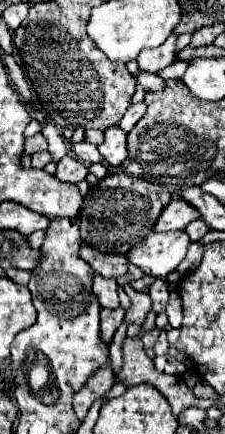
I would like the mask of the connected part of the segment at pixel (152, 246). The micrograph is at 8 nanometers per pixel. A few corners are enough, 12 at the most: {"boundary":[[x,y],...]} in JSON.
{"boundary":[[152,231],[126,257],[164,279],[184,259],[188,235]]}

